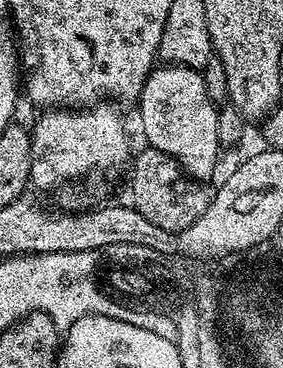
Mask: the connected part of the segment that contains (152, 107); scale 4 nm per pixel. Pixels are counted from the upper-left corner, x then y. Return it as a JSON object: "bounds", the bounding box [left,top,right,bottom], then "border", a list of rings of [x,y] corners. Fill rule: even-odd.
{"bounds":[139,64,223,182],"border":[[[158,64],[149,72],[139,98],[141,129],[152,148],[171,155],[195,181],[208,182],[217,169],[217,152],[223,146],[217,138],[218,106],[207,95],[200,72],[182,65]]]}

